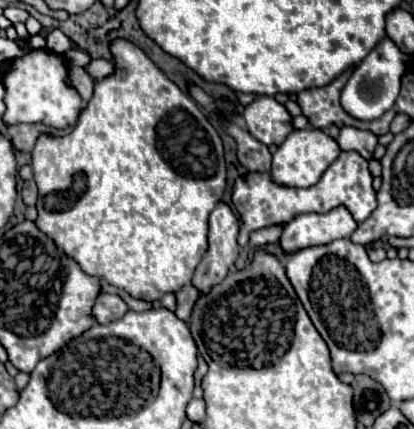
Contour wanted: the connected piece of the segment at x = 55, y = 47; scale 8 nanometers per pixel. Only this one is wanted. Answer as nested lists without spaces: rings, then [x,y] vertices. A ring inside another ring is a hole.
[[[55,28],[47,37],[46,48],[56,53],[63,53],[71,48],[71,41],[61,30]]]

